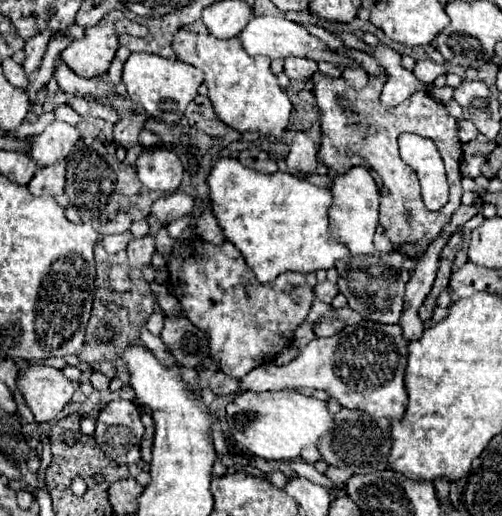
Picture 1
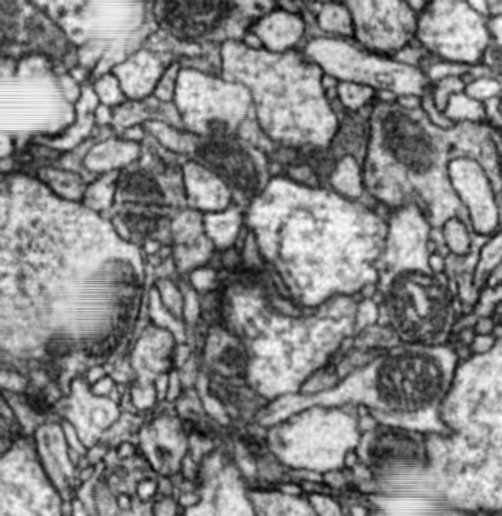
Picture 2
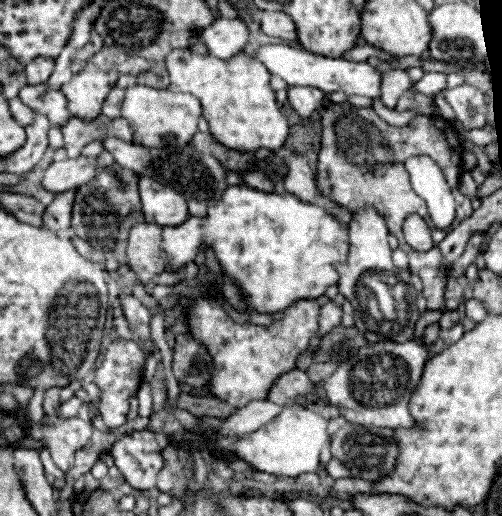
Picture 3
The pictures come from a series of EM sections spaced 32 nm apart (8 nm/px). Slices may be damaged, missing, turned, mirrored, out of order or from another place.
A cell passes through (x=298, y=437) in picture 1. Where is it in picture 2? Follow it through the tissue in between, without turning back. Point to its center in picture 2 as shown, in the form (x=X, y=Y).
(x=318, y=439)

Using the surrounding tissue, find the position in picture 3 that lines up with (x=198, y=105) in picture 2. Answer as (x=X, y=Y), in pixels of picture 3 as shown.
(x=148, y=119)

